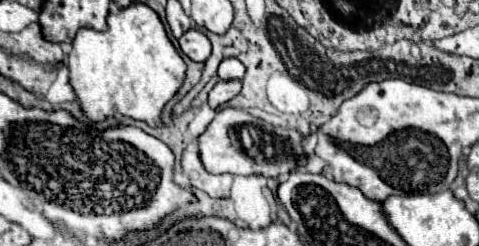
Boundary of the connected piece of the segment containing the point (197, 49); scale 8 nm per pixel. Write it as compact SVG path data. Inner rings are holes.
M189 29L187 33L183 33L179 37L179 47L191 61L197 61L197 63L205 63L211 55L209 39L197 29Z

